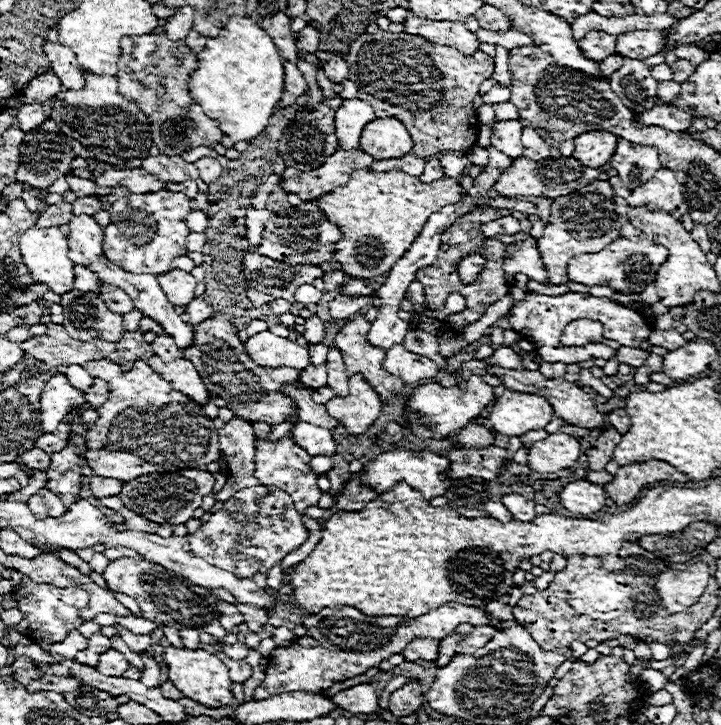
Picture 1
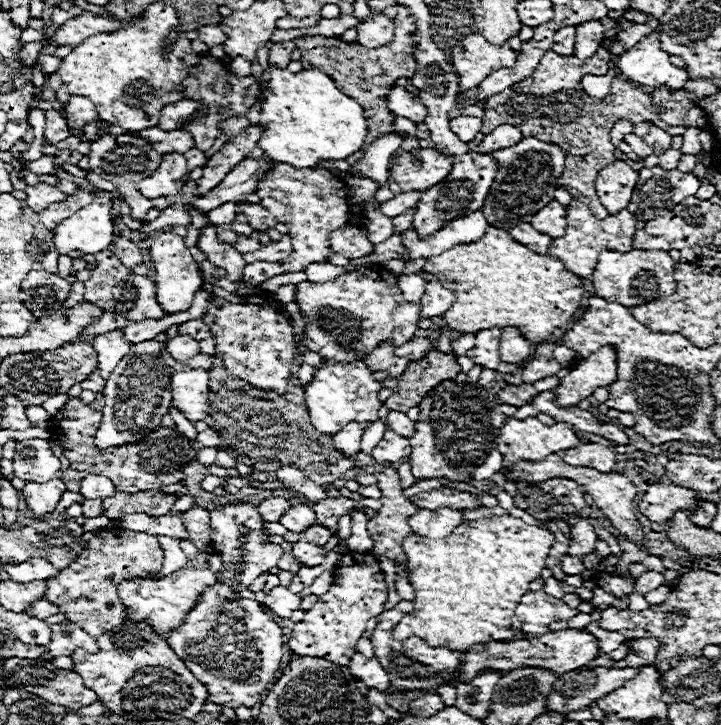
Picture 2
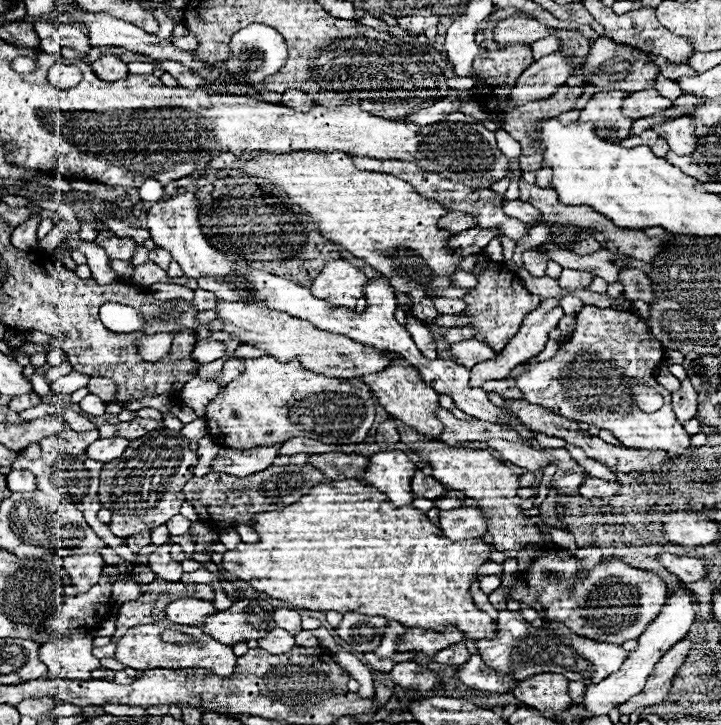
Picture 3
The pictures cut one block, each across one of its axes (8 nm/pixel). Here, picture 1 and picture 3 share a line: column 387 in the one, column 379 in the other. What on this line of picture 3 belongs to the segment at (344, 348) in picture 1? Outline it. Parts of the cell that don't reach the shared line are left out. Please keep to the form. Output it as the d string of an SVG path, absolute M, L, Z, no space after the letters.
M392 356L390 364L380 374L362 376L362 382L370 386L370 392L378 398L378 402L386 408L388 414L392 414L394 418L402 420L404 424L416 428L418 432L422 432L426 436L434 436L434 438L440 436L442 424L440 424L440 420L436 420L436 416L432 412L432 408L438 406L438 394L424 384L420 374L416 372L416 368L412 368L404 358Z

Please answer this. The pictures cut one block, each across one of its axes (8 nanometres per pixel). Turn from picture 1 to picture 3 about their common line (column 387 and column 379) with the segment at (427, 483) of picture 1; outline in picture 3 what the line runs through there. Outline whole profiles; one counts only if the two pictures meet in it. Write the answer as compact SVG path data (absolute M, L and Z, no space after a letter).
M386 450L386 452L378 452L374 456L370 456L370 468L364 474L364 480L370 486L380 488L380 492L384 492L388 496L388 500L396 506L408 506L414 500L414 492L412 492L412 478L416 474L418 466L408 458L406 452L402 450Z

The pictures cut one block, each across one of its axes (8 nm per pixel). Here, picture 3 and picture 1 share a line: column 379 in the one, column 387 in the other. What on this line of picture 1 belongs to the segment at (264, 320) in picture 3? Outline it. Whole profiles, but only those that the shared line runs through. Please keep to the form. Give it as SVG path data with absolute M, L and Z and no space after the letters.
M394 344L392 348L388 348L382 364L386 372L400 376L404 384L416 384L428 378L436 378L436 374L440 372L436 362L406 350L402 344Z

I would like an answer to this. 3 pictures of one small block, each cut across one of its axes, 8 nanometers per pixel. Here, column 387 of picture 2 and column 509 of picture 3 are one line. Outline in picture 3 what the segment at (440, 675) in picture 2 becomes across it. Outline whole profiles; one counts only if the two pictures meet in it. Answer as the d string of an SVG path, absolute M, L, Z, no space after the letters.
M512 610L500 612L498 634L492 640L476 642L476 648L490 668L496 668L496 672L512 672L516 680L524 680L532 674L554 672L562 674L570 682L578 680L582 684L598 684L600 680L618 672L628 658L628 652L622 646L592 642L558 622L546 622L542 628L536 628L526 622L520 612Z

